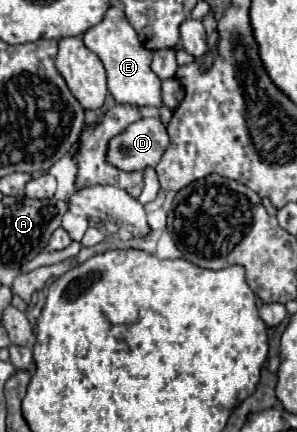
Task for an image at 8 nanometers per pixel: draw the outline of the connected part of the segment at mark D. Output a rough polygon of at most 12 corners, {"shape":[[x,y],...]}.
{"shape":[[145,117],[109,139],[107,163],[155,167],[167,147],[163,121]]}

